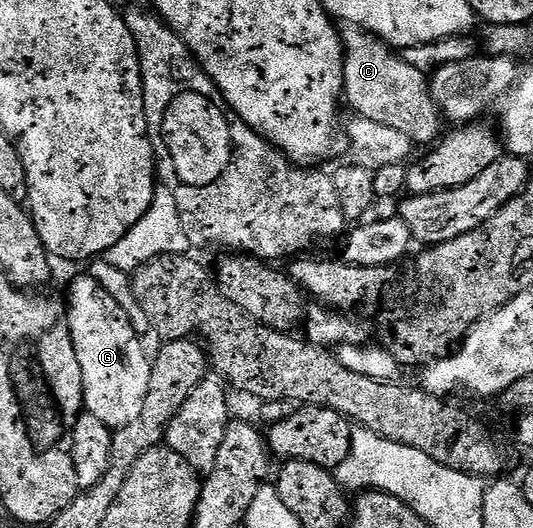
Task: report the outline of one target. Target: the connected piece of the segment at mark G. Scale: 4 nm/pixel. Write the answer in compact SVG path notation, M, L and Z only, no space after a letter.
M83 273L72 281L65 302L73 349L77 349L77 361L81 365L85 410L112 429L137 421L143 402L151 391L152 360L149 355L147 359L144 340L135 334L125 309L113 301L111 294L90 273Z

